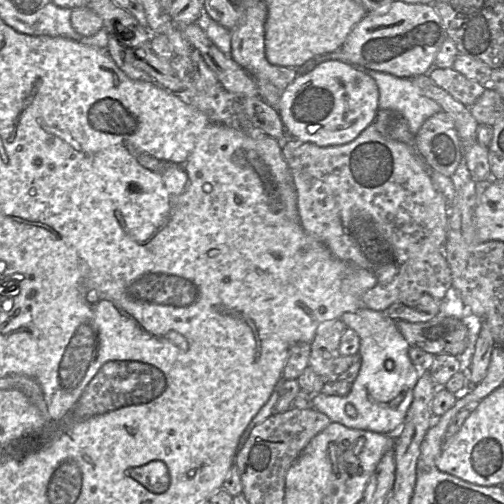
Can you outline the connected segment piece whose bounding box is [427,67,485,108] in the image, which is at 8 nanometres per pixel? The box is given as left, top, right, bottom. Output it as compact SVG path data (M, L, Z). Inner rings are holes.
M433 67L427 74L437 86L468 108L476 102L485 90L485 86L466 78L453 68Z

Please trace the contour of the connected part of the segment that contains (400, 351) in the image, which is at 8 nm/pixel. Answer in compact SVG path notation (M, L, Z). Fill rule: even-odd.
M361 308L344 313L340 320L359 336L358 356L361 366L347 395L333 396L317 393L313 397L314 409L327 415L332 422L348 428L387 435L396 434L405 420L412 402L413 389L422 371L415 367L409 358L410 345L399 331L396 321L385 311ZM347 404L355 407L356 416L351 417L346 414Z

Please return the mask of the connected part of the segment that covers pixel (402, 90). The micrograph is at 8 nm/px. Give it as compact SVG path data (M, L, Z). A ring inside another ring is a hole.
M378 71L367 72L378 86L379 109L400 112L414 136L429 117L441 110L436 101L423 95L411 78L400 78Z

